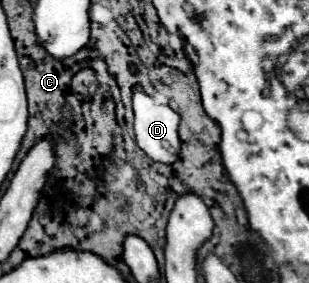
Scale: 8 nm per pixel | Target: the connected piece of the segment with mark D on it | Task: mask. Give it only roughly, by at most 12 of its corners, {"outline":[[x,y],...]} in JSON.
{"outline":[[134,93],[138,147],[172,165],[180,153],[178,113]]}

